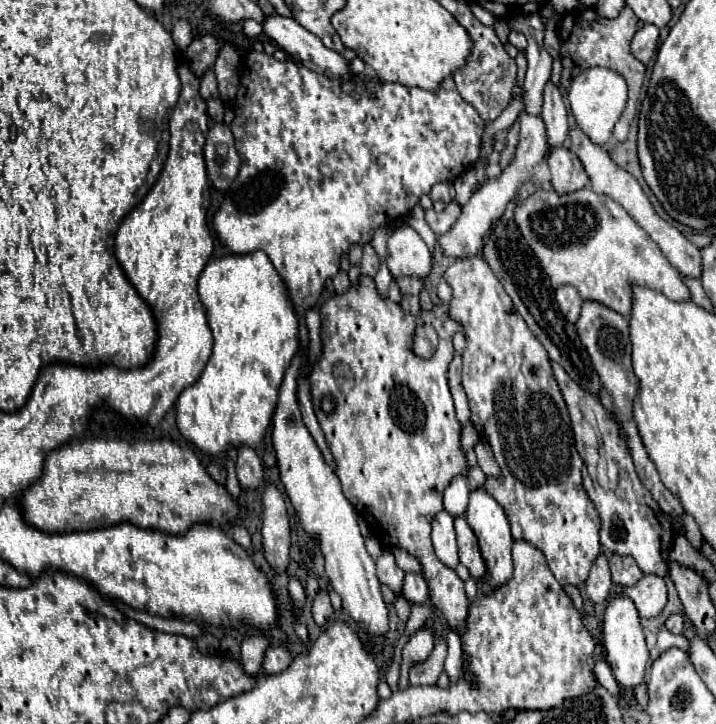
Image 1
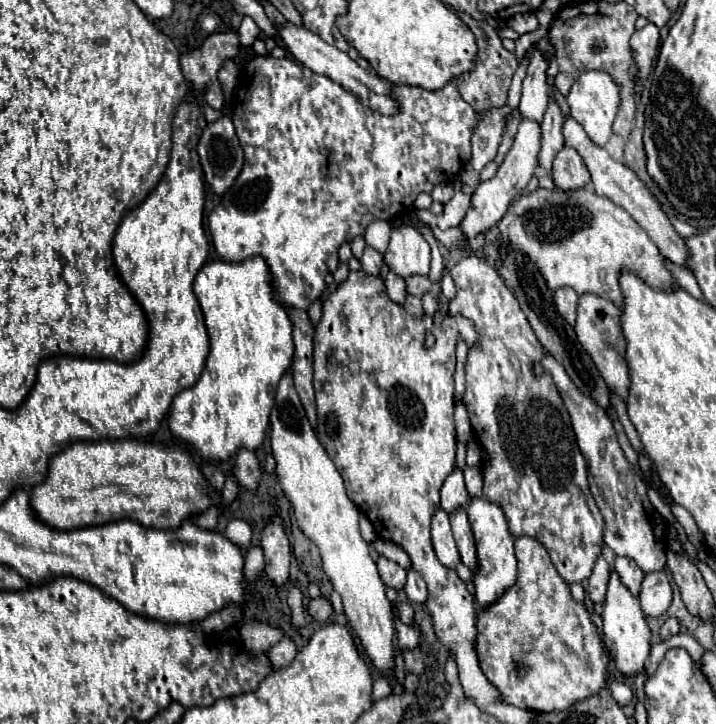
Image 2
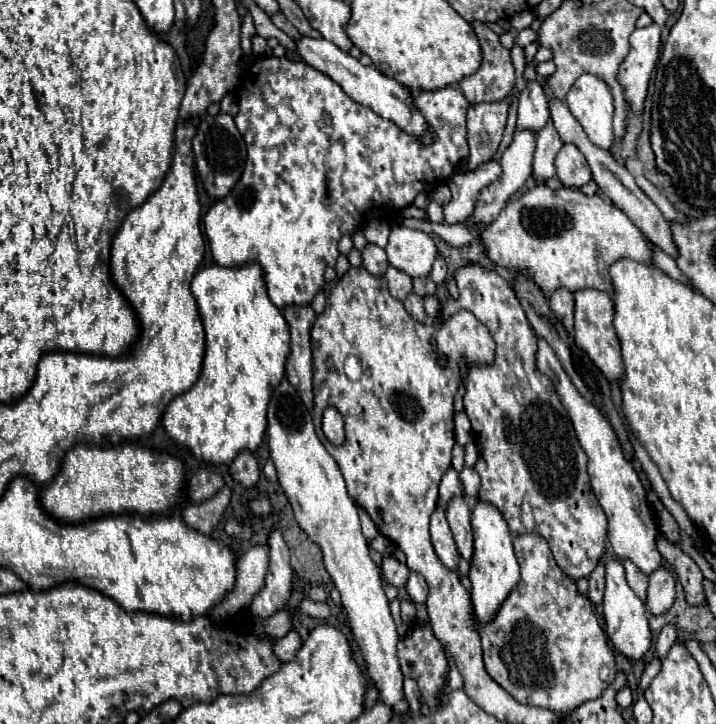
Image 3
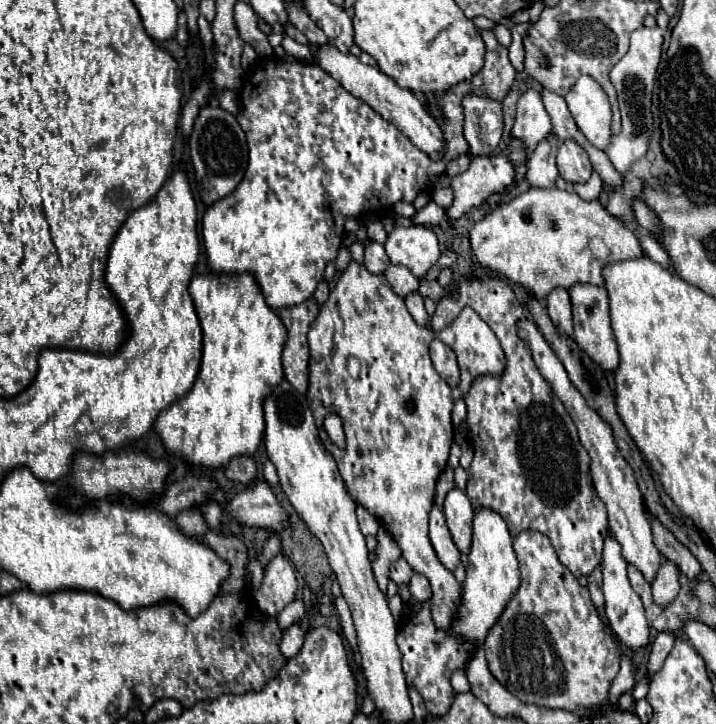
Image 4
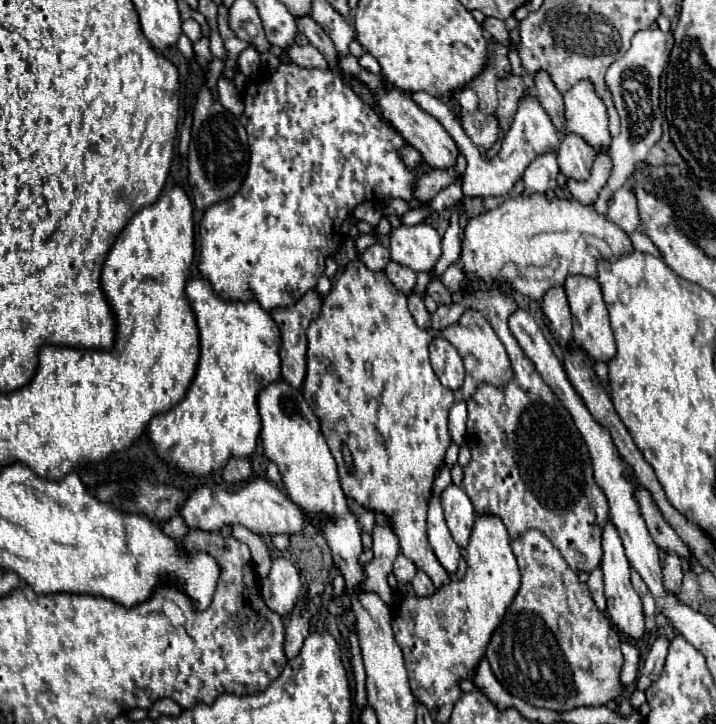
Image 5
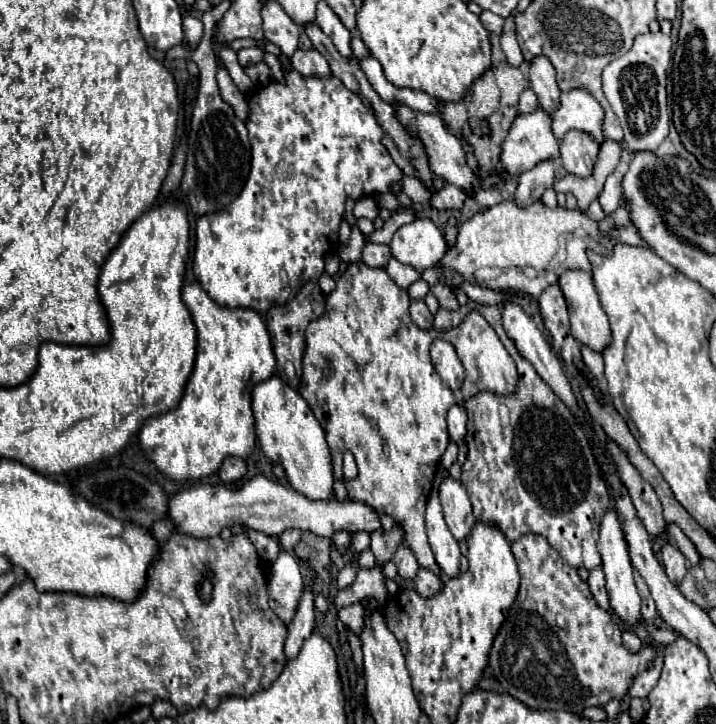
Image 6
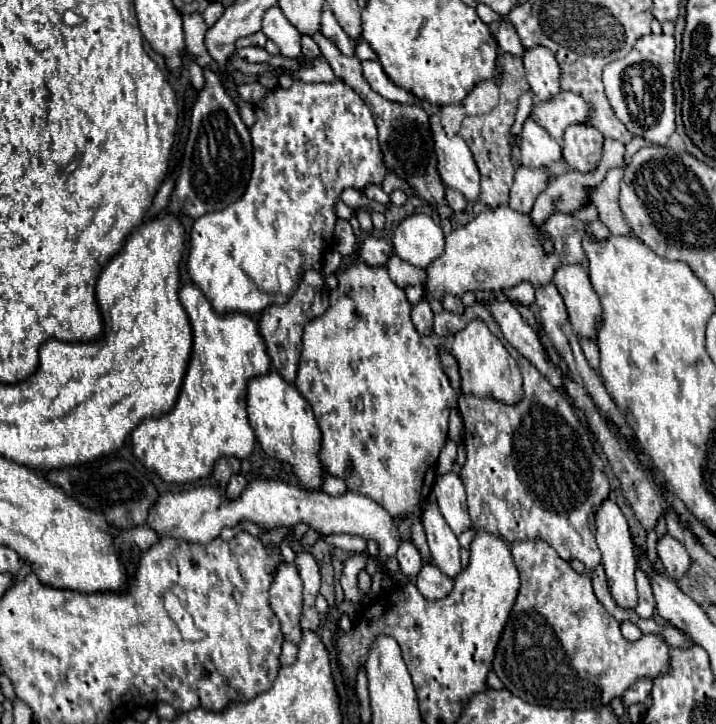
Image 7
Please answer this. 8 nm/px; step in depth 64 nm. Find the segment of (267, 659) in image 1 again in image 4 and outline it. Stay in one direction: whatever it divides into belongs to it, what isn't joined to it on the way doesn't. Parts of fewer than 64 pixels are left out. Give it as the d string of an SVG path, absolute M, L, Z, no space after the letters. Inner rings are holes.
M292 624L284 630L284 636L282 636L282 642L280 642L280 650L286 658L292 658L300 652L302 648L302 642L304 642L304 630L300 628L300 624Z

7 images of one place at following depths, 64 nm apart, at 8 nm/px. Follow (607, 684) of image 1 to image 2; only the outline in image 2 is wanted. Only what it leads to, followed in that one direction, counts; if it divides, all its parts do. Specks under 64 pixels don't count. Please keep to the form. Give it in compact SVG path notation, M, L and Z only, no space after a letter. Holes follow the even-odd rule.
M610 680L610 682L608 682L608 688L610 688L614 700L616 700L620 706L628 706L628 704L632 702L632 698L634 698L632 690L630 690L626 684L622 684L622 682Z

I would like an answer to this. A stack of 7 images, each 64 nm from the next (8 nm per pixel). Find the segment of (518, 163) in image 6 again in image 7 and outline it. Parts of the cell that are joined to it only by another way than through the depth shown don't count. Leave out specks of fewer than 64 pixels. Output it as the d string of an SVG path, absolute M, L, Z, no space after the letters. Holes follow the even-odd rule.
M526 120L520 142L520 164L528 168L542 168L552 166L554 162L560 160L562 160L560 142L552 140L548 132L534 120Z

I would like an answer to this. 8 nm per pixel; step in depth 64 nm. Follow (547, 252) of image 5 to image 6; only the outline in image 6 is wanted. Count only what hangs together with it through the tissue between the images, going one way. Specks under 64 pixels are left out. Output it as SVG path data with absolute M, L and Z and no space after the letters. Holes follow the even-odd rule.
M512 200L500 202L484 212L474 214L470 220L458 226L456 244L446 248L444 258L438 262L438 268L442 272L450 270L462 276L466 282L476 284L476 270L480 268L498 268L500 274L496 278L478 282L480 286L492 288L492 290L520 290L528 292L534 298L540 296L544 288L558 282L560 272L564 270L586 270L590 272L592 266L586 250L591 249L603 256L610 255L614 247L614 240L604 238L598 232L598 224L592 222L584 212L568 210L568 208L554 208L550 210L540 200L530 204L528 208L518 208ZM558 238L566 238L566 260L564 264L556 264L556 244Z

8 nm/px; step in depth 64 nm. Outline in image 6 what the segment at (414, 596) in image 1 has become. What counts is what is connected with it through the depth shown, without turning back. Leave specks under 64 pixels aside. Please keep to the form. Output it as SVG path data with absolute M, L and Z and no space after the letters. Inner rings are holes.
M420 568L418 576L414 578L414 586L416 586L416 590L418 590L420 596L430 598L430 596L438 594L438 592L444 588L444 582L442 582L442 578L440 578L438 574L434 574L432 570Z

